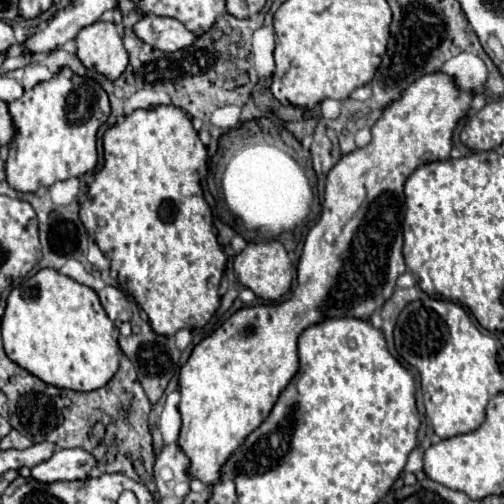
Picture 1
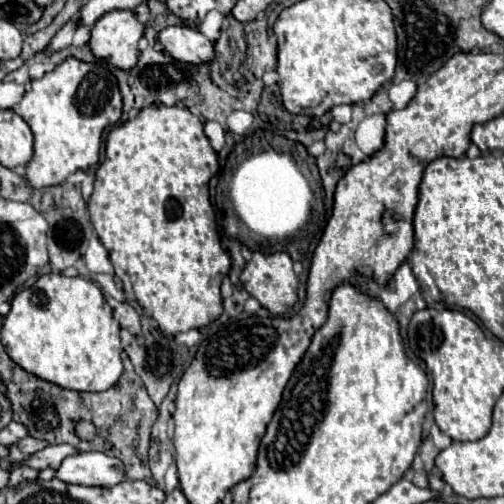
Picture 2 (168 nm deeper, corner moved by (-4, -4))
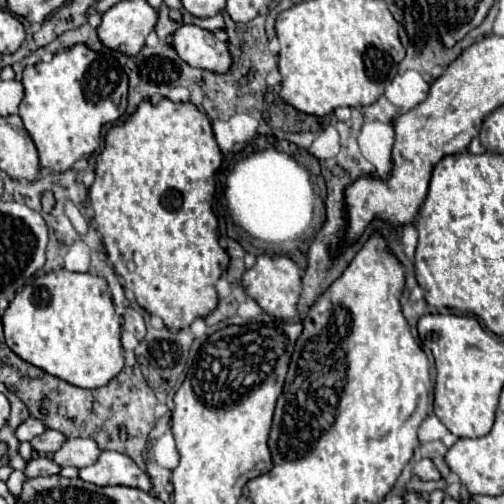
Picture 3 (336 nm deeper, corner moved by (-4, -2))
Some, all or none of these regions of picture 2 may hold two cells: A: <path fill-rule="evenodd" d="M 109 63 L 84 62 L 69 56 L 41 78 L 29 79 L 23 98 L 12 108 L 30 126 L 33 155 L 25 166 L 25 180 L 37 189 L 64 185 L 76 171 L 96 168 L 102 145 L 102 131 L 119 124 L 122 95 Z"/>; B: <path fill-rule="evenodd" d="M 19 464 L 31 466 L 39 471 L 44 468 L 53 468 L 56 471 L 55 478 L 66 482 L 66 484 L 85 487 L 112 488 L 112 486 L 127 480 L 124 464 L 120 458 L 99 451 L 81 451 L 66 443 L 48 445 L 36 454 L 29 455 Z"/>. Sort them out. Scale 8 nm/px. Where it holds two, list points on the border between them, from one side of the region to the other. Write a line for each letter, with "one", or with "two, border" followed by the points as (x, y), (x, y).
A: one
B: two, border (80, 450), (66, 458), (56, 471)

